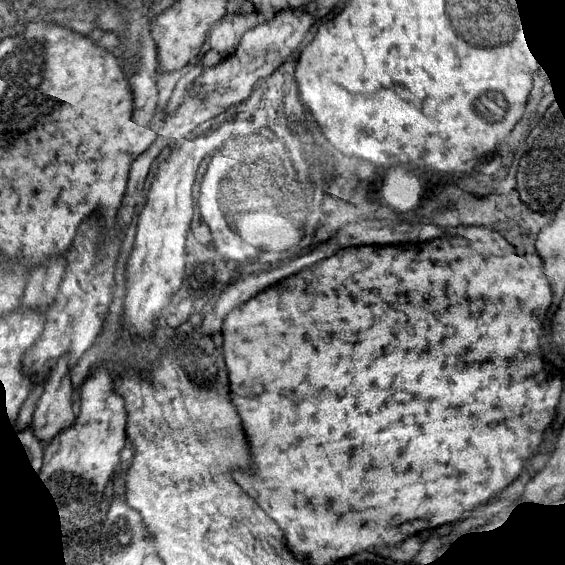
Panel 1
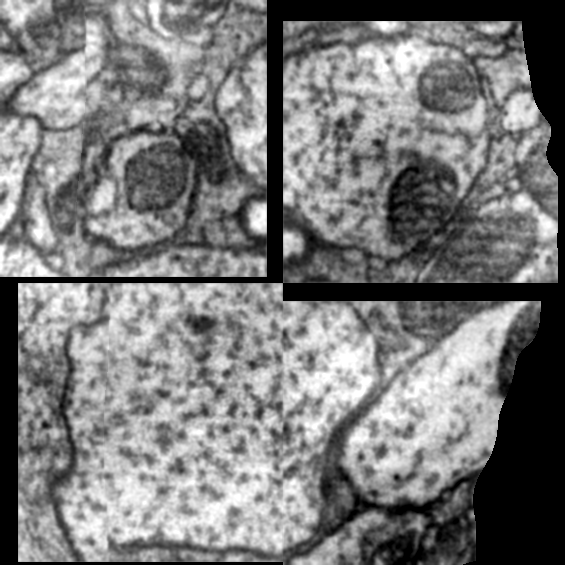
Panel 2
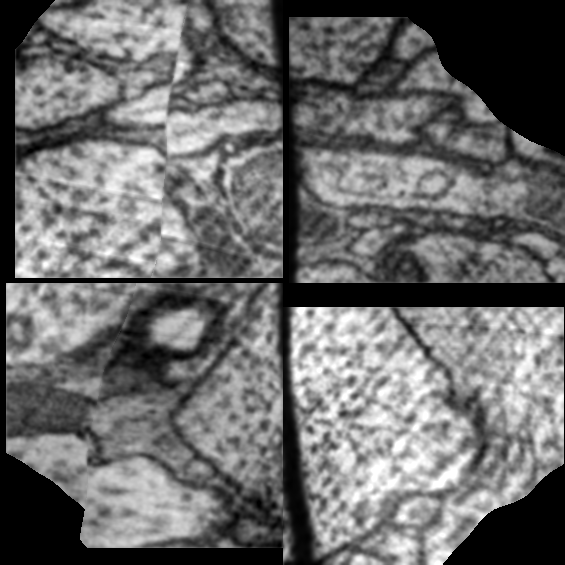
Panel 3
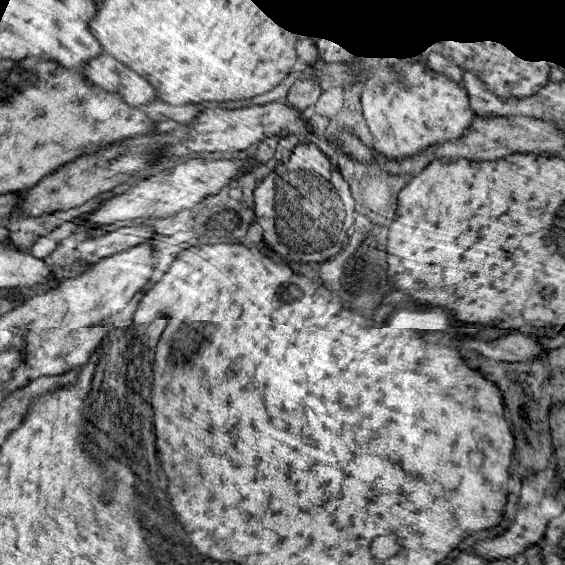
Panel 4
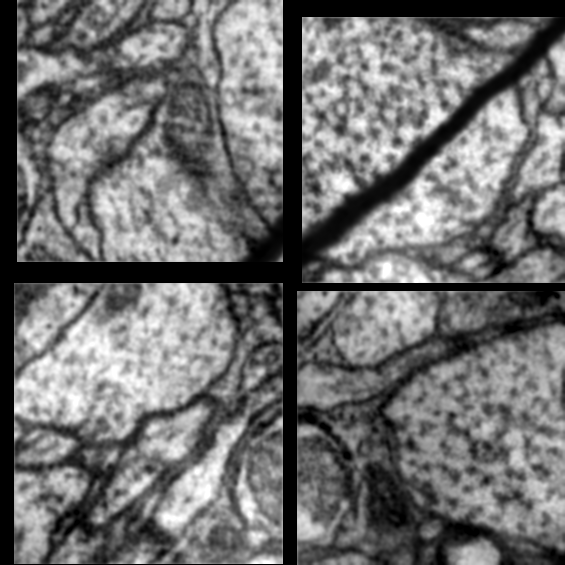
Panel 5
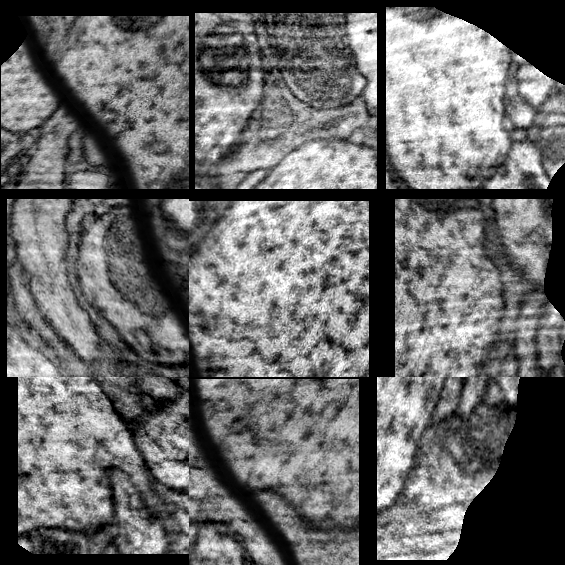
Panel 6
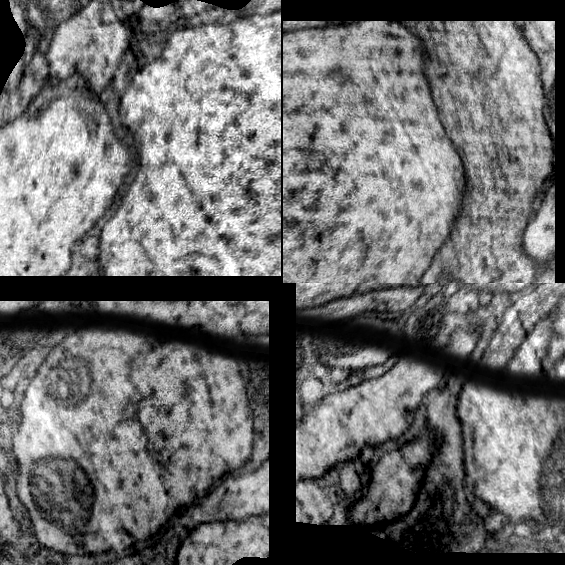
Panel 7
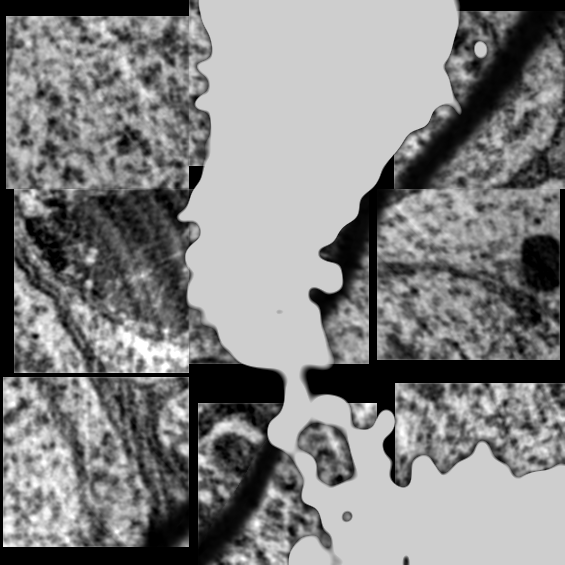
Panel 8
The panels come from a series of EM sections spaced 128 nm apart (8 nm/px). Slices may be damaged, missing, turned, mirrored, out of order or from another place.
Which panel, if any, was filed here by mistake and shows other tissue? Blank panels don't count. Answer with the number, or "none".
8

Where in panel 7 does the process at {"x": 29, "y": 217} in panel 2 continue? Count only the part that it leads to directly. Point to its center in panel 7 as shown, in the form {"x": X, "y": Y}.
{"x": 465, "y": 302}

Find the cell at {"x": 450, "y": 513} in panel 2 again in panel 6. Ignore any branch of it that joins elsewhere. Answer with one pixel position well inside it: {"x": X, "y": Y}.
{"x": 524, "y": 116}

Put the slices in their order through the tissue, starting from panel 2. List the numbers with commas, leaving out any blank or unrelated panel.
2, 6, 7, 1, 3, 5, 4

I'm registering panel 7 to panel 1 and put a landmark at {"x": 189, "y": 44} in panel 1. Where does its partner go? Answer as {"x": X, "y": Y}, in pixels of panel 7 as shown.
{"x": 381, "y": 482}

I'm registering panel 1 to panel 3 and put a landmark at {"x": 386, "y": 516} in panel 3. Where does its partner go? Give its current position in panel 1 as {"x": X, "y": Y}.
{"x": 424, "y": 524}

